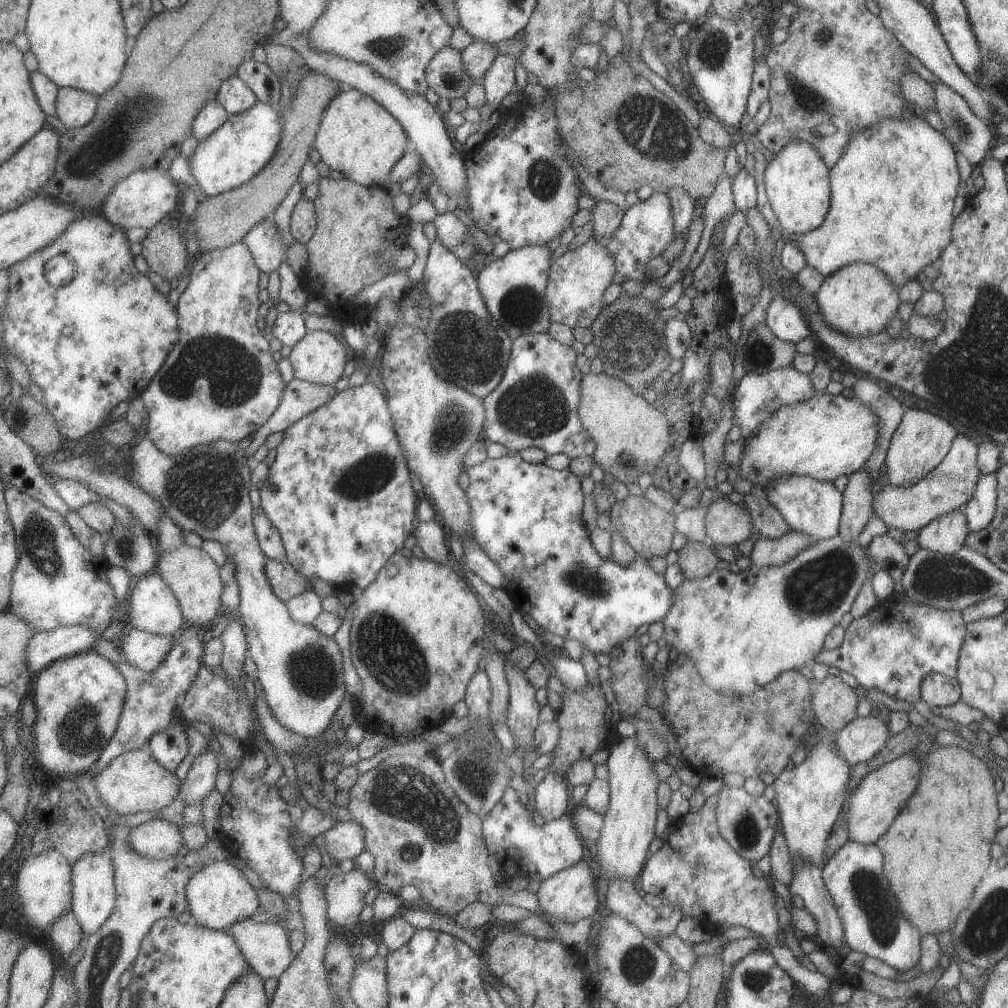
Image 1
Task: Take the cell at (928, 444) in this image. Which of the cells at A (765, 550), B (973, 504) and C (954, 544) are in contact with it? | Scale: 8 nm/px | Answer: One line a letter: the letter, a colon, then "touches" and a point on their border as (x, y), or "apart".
A: apart
B: apart
C: apart

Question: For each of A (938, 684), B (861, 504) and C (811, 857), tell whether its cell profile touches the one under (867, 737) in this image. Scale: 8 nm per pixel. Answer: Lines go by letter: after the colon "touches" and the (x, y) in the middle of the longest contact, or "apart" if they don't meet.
A: apart
B: apart
C: touches (837, 751)

